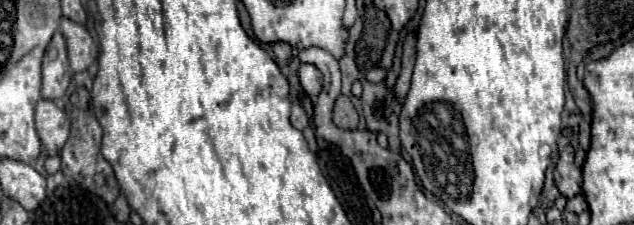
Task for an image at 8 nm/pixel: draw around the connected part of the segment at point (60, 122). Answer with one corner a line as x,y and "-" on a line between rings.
38,100
36,104
36,130
42,140
42,146
48,154
58,154
68,140
70,122
62,108
52,100

